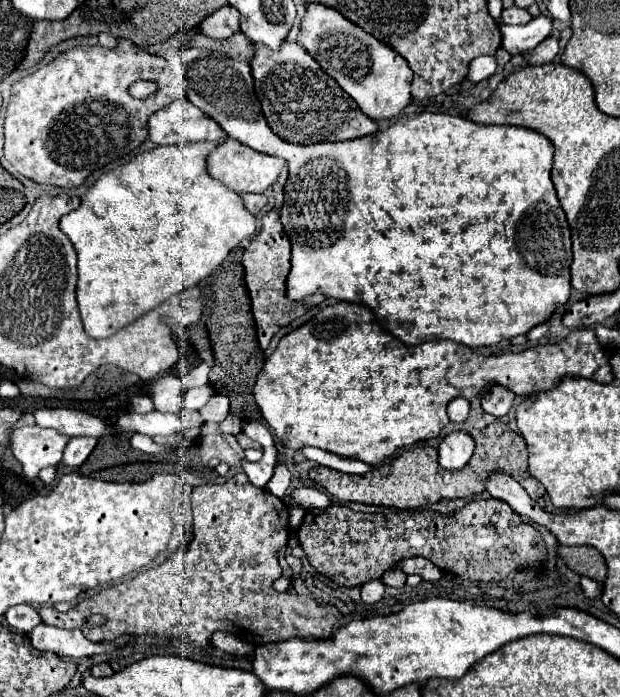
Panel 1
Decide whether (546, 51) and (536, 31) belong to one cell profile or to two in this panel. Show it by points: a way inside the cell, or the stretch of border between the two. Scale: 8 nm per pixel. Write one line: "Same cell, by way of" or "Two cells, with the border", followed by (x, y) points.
Two cells, with the border (521, 55), (523, 52), (533, 50), (533, 48), (536, 48), (541, 42), (544, 42), (545, 38), (548, 38), (550, 35), (554, 33)

